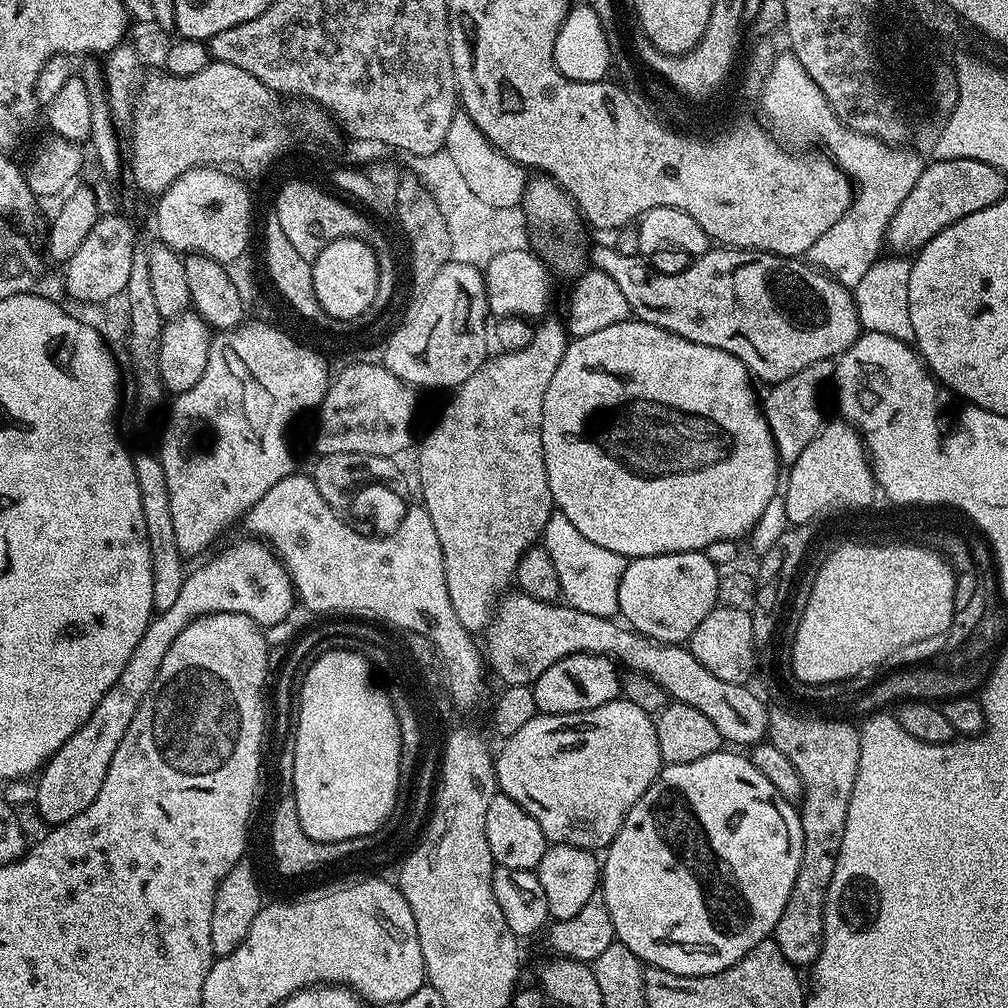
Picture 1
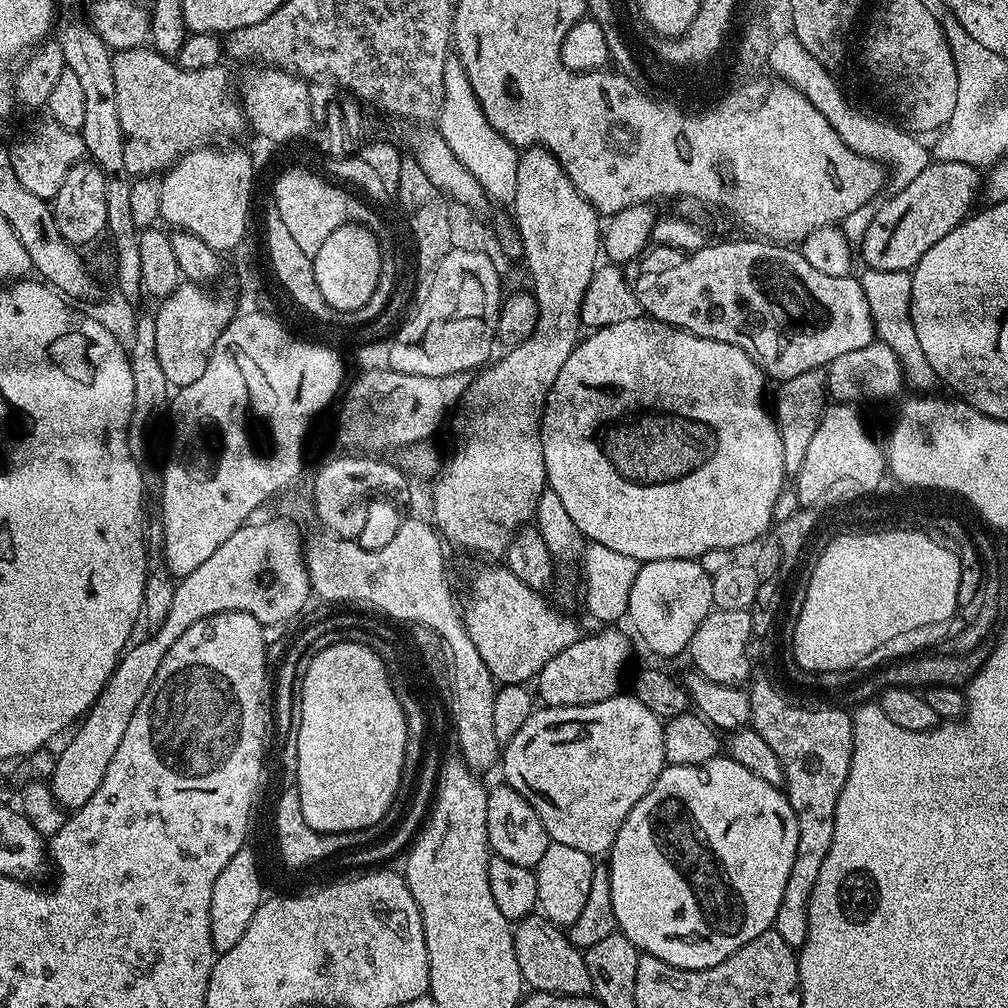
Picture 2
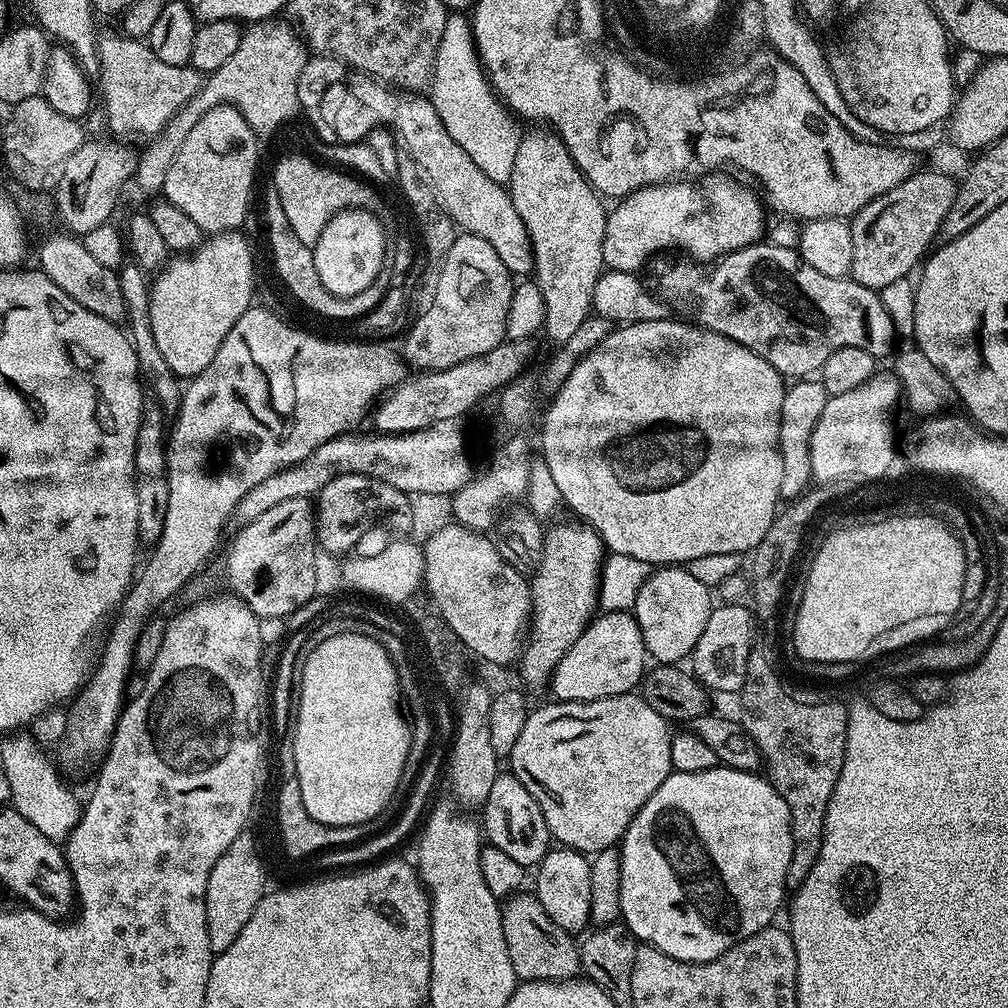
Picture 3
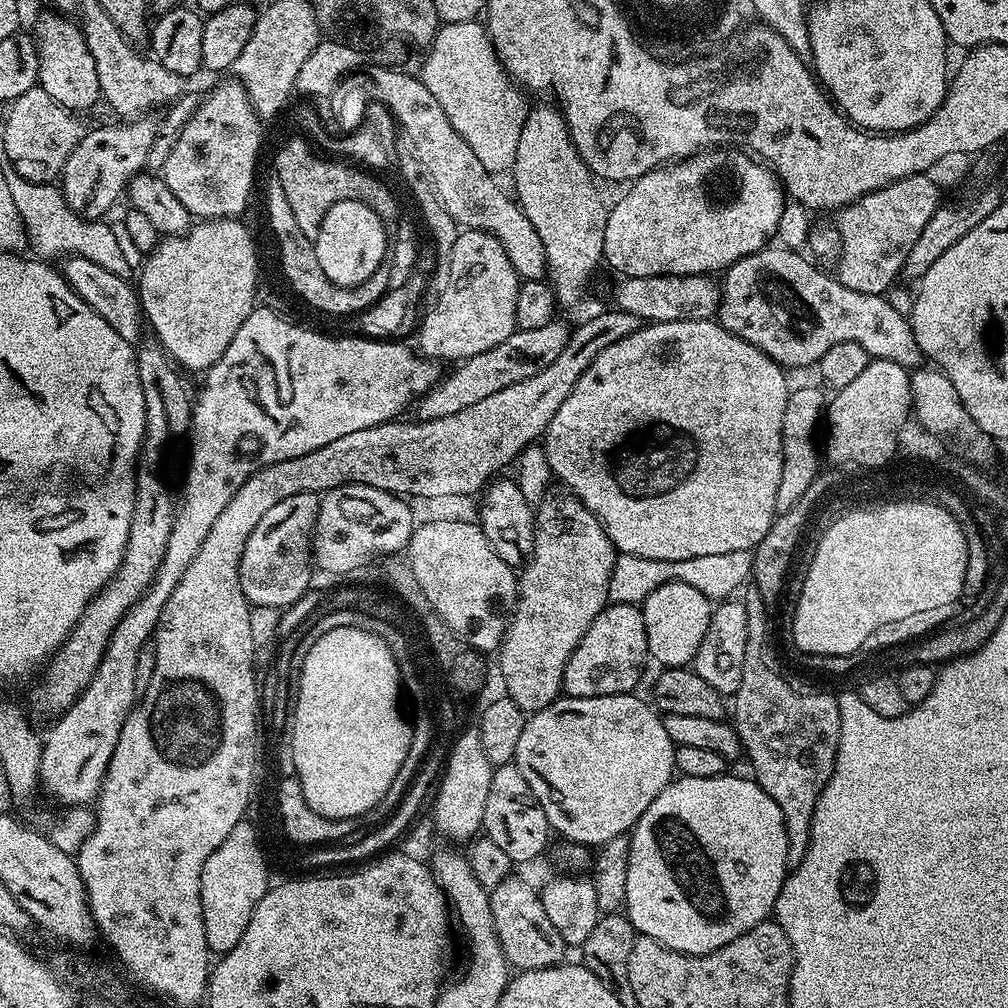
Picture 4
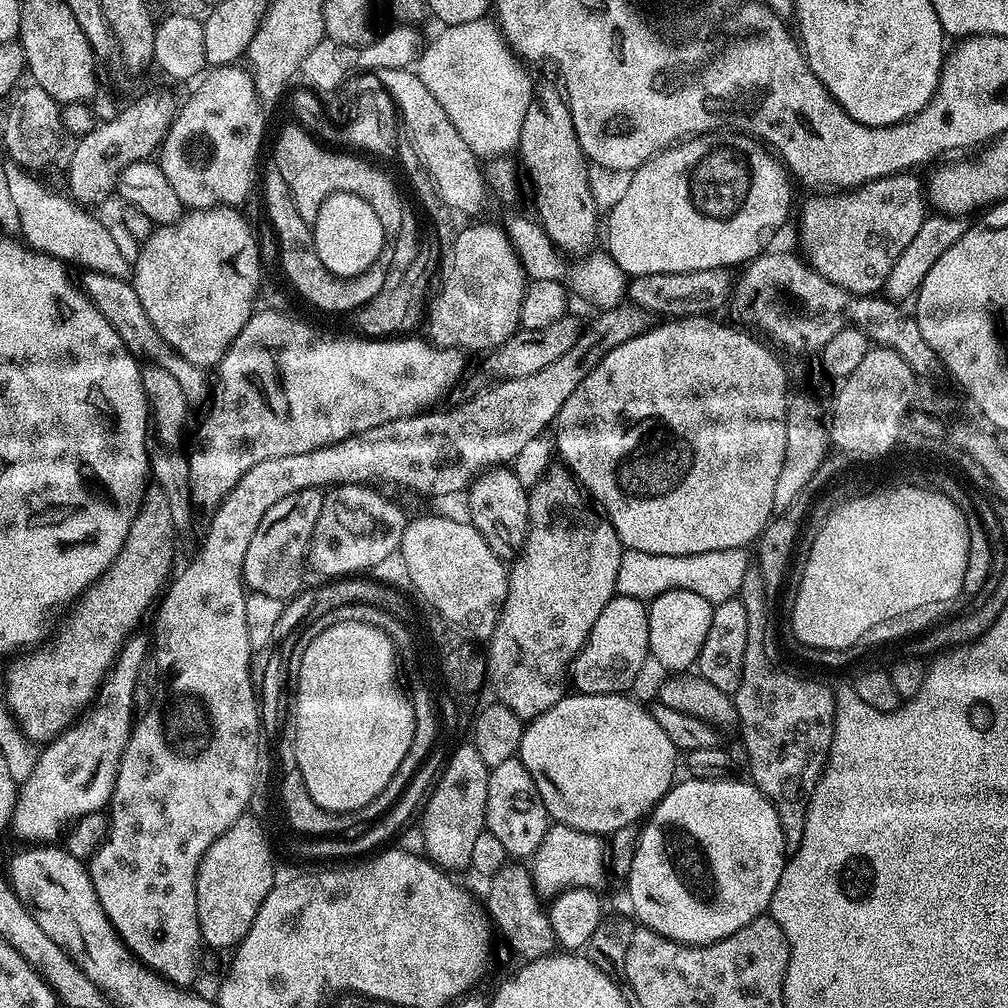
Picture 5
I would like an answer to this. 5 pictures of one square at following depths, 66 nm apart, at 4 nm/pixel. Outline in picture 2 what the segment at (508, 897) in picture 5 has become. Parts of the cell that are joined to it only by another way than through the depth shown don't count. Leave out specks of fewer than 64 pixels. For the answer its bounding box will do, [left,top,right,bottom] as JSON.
[512,914,592,996]

